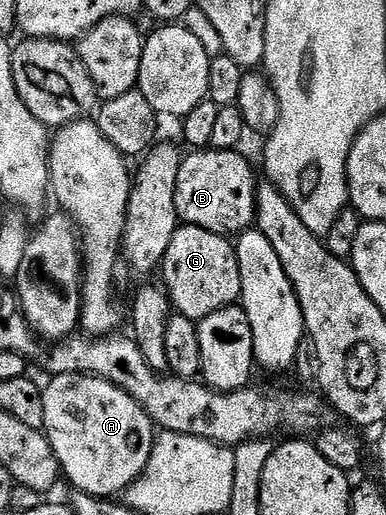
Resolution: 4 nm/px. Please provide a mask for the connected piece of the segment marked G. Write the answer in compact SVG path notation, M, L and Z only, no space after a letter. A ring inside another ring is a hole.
M191 224L179 227L178 233L166 251L166 259L160 265L160 273L166 279L165 291L177 315L201 322L225 308L235 307L242 298L242 279L235 245L212 230L197 228Z

